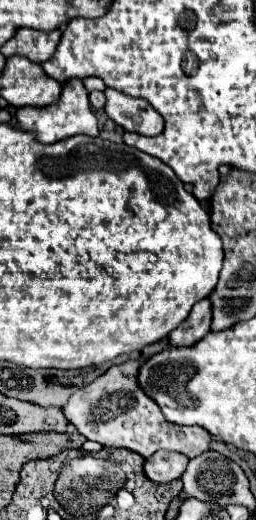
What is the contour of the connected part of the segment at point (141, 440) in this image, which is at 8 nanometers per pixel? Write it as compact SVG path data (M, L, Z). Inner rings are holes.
M125 362L119 366L111 366L103 376L99 376L95 382L89 386L77 390L67 406L65 406L65 416L67 420L83 434L87 440L95 440L103 446L115 446L115 448L127 448L143 458L153 456L157 450L175 450L185 454L187 458L195 458L207 450L211 450L211 434L203 430L201 426L177 426L169 424L159 406L149 400L149 396L143 396L139 392L139 386L135 384L135 372L139 370L139 362ZM135 388L137 388L137 398L135 398ZM103 390L105 390L105 412L101 418L97 418L95 412L101 408L103 400ZM119 390L121 390L121 406L119 406Z

